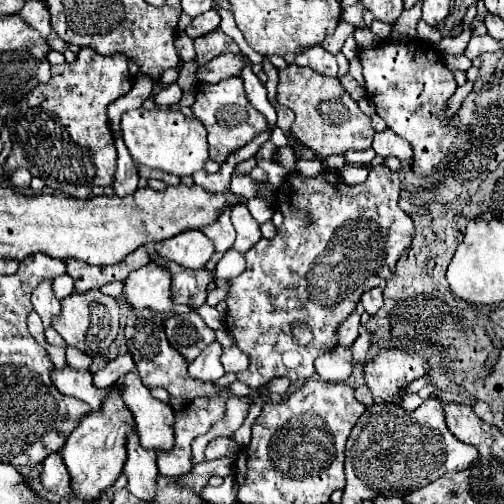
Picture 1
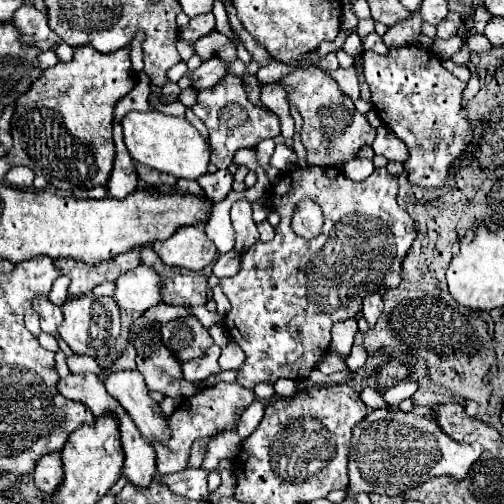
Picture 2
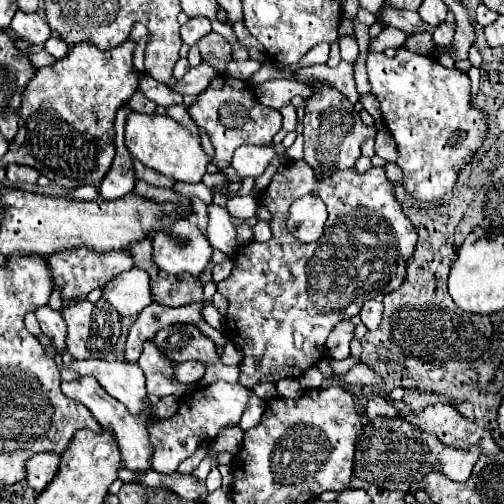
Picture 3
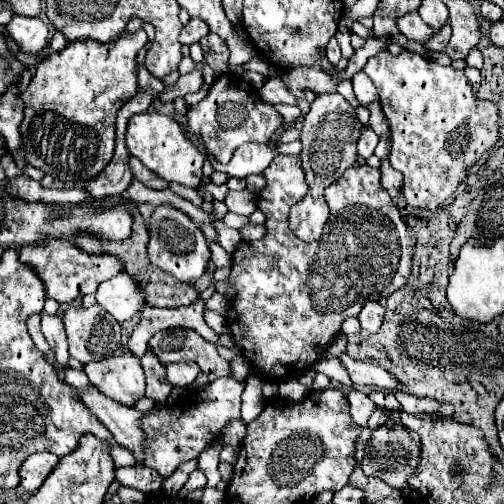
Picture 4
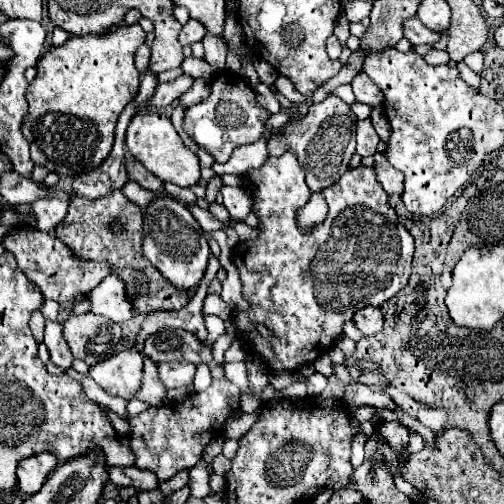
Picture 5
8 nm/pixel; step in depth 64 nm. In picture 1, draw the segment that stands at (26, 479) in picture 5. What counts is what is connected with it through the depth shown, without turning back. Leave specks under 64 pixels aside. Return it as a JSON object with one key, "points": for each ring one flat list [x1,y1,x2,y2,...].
{"points":[[54,452,52,456,48,456,44,462,42,462,42,474,40,474,40,480,42,480,42,486,58,496,64,496,64,498,70,498,74,496,72,490,70,490,70,480,68,480,68,470,62,462,62,456,60,452]]}

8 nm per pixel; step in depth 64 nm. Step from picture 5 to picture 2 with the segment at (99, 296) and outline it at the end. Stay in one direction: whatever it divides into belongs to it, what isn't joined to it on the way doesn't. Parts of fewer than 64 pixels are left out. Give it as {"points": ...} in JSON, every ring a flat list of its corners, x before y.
{"points":[[146,266,128,270,116,280,112,298,118,304,118,308,134,314,142,314,150,306,156,306,162,302,160,276]]}

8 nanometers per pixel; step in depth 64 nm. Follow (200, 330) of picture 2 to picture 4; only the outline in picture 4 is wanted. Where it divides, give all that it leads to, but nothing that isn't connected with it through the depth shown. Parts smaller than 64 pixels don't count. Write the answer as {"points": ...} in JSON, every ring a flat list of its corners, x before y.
{"points":[[184,328,162,330,150,340,148,350,162,364,182,362,182,360,196,362,210,376,210,382,216,380,216,368,220,378,230,374,230,366,224,358,220,358,216,345,200,338,194,330,184,330]]}

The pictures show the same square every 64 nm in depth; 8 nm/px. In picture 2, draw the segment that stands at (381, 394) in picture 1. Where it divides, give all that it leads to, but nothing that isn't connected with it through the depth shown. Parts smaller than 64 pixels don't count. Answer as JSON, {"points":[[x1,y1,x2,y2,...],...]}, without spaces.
{"points":[[386,362,386,364,382,366,382,370,380,370,378,384,384,386,384,388,390,388,390,386,394,386,396,382,404,380,406,374,408,374,408,370,406,370,402,364,398,364,398,362]]}

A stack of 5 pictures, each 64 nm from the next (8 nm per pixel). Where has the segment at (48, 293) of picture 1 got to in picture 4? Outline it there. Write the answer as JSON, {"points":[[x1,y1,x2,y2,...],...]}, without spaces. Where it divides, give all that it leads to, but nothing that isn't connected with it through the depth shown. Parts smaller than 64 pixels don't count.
{"points":[[42,312,42,334,48,342,48,346,54,352,54,360,56,364,60,364,62,368,68,368,68,360,70,360,70,352,68,352,68,344,66,344,66,332,64,332,64,324,58,316,48,316]]}

